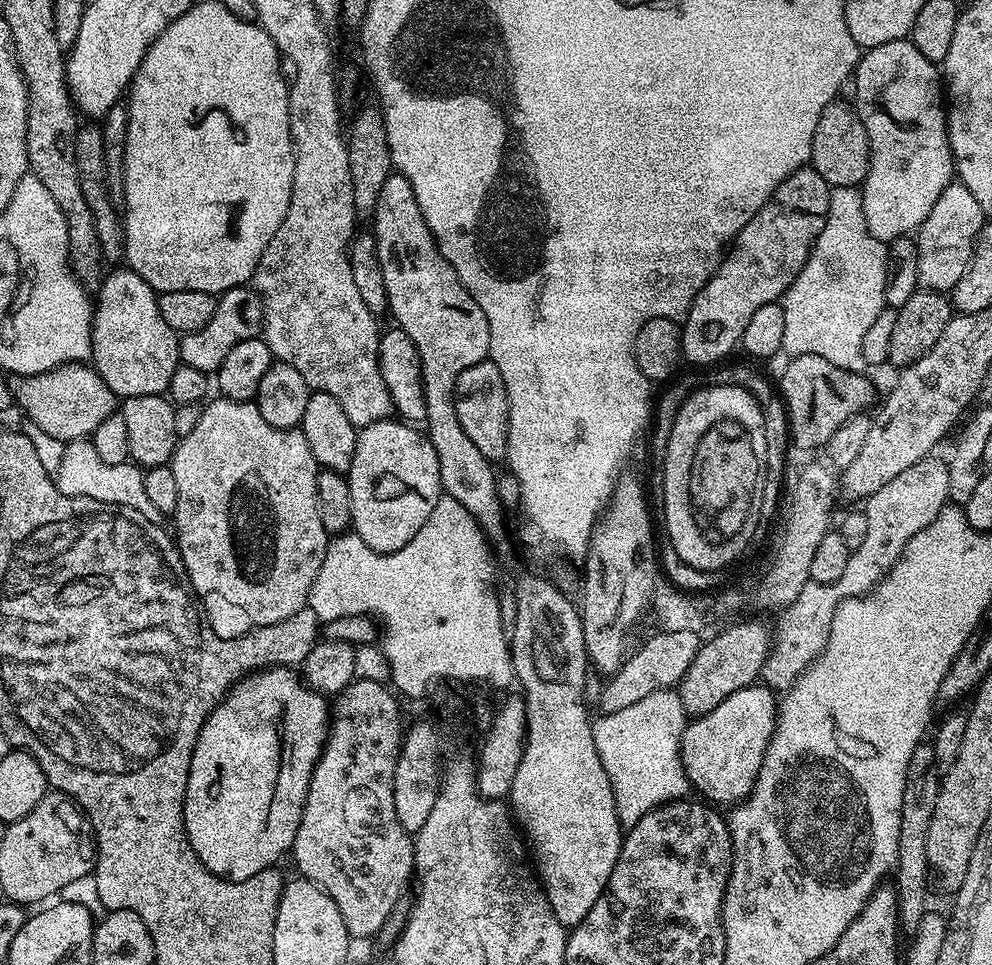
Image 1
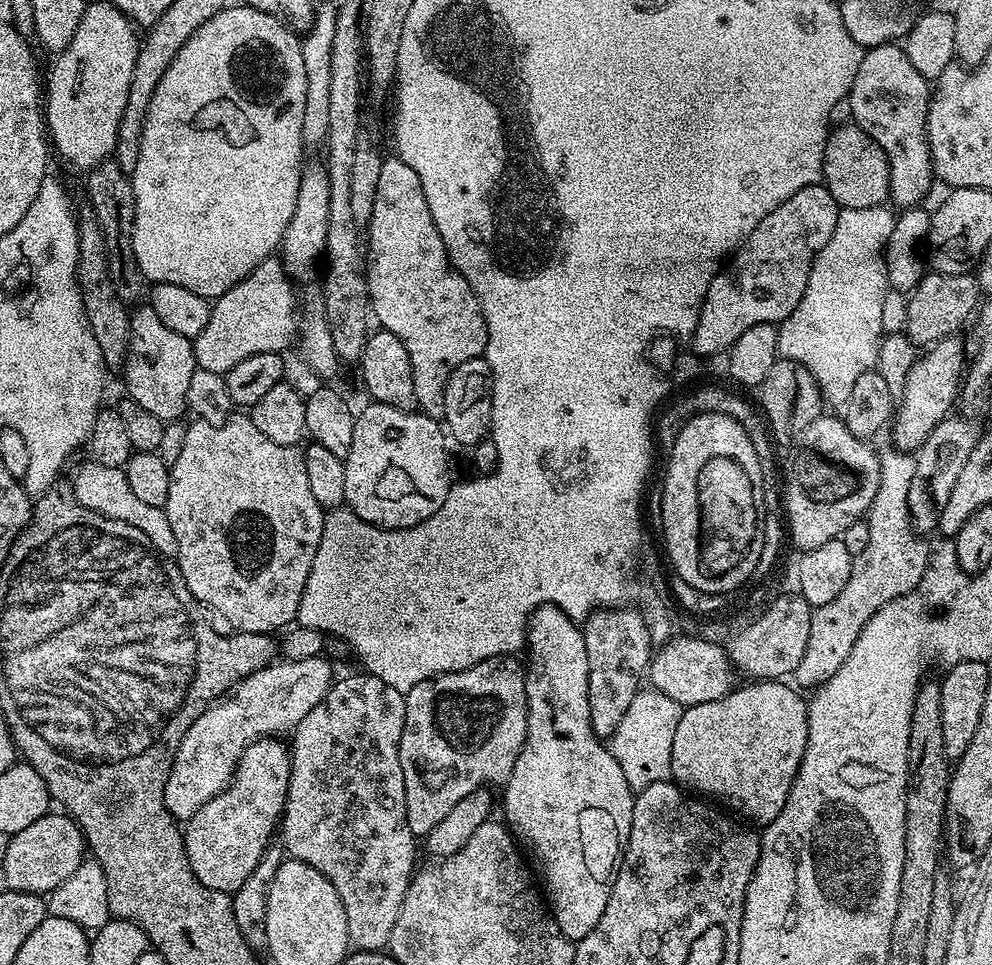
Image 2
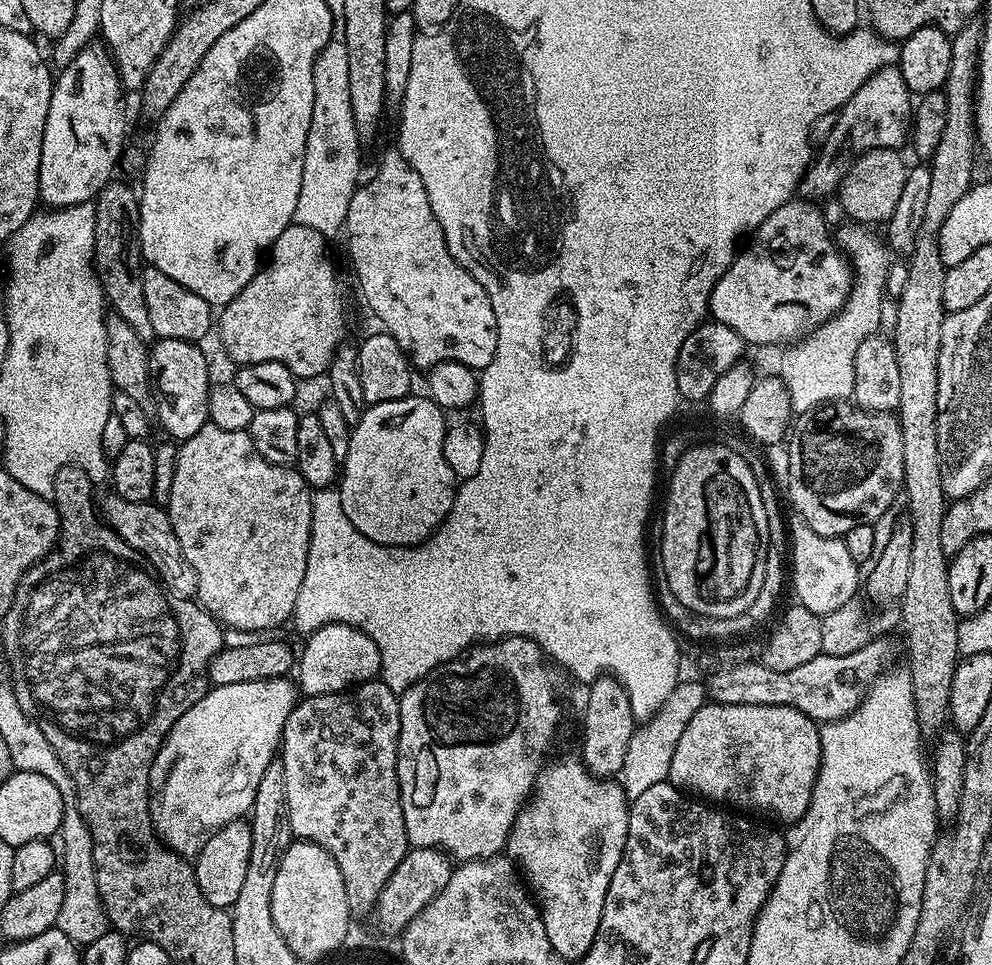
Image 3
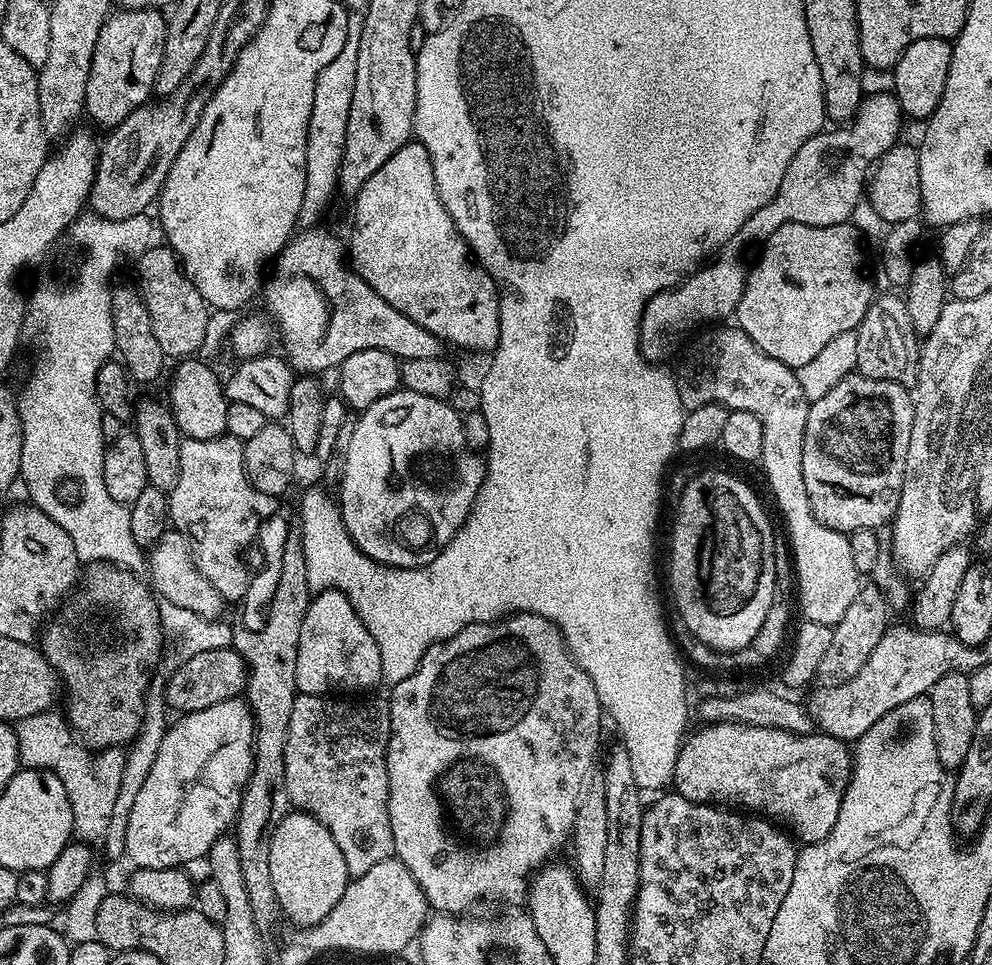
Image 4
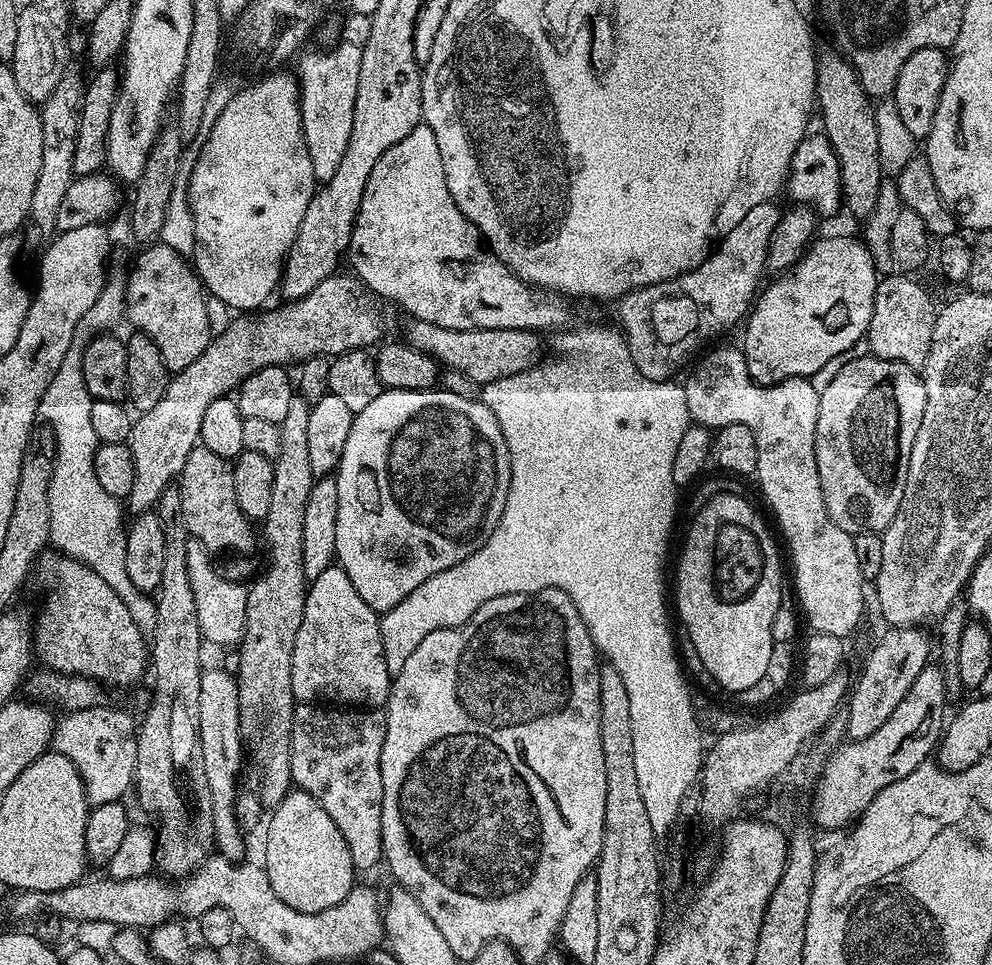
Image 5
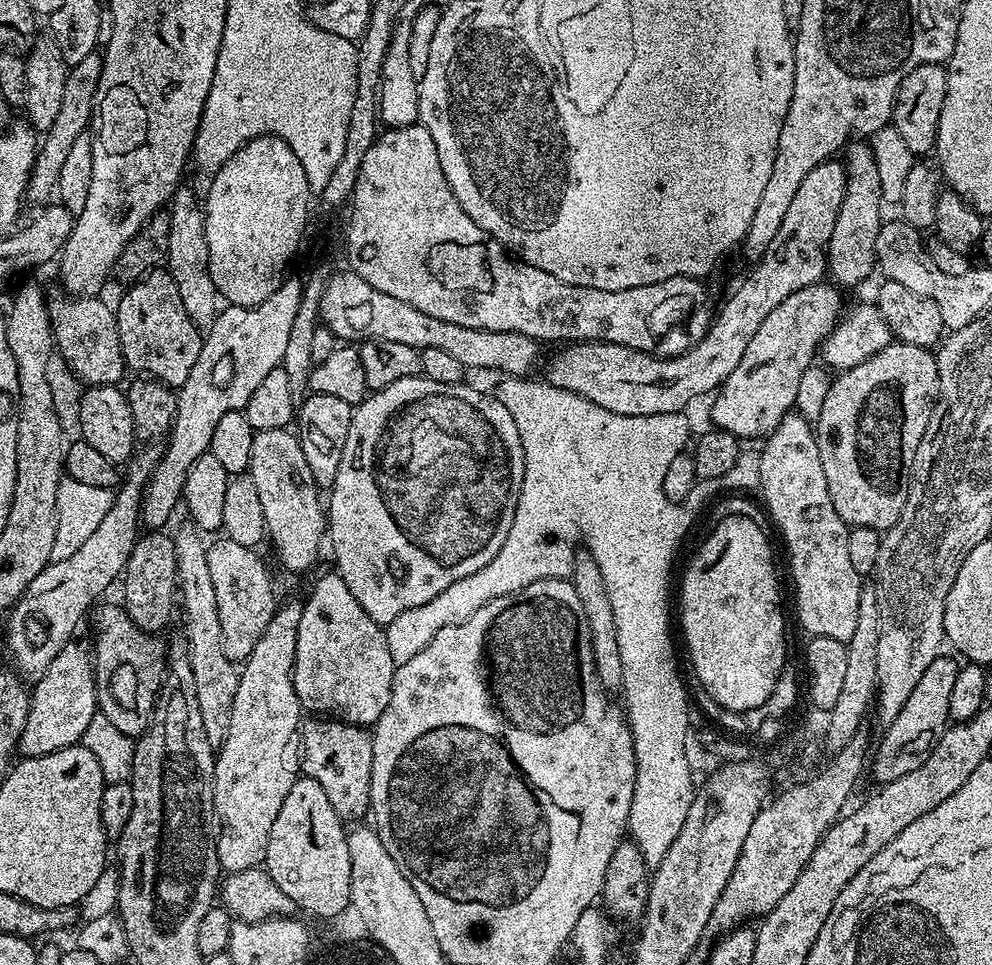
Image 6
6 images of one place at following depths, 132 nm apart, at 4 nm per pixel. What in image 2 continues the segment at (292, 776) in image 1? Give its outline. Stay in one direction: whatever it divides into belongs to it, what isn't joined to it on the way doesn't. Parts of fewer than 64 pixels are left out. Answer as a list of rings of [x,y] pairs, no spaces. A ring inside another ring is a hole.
[[[265,738],[255,740],[240,756],[236,764],[236,771],[232,773],[232,781],[214,798],[210,798],[192,817],[183,825],[184,845],[186,854],[190,858],[190,866],[202,882],[202,886],[210,886],[210,890],[237,892],[250,878],[254,866],[258,866],[258,858],[273,843],[278,832],[278,825],[284,814],[286,790],[292,769],[292,753],[287,743],[283,744],[280,738]]]

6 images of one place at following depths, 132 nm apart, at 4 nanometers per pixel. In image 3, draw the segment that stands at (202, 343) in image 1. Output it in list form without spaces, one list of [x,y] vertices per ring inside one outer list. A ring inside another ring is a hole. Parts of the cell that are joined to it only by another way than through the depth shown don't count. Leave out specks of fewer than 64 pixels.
[[[298,223],[289,224],[286,230],[282,230],[282,234],[278,234],[278,238],[272,243],[270,249],[270,257],[272,261],[265,263],[260,271],[254,274],[254,278],[242,290],[242,294],[238,294],[238,298],[234,298],[230,303],[223,305],[221,314],[218,316],[218,332],[220,328],[220,344],[224,347],[224,352],[233,360],[233,365],[253,364],[254,362],[282,362],[282,366],[286,366],[286,370],[290,370],[301,381],[312,380],[315,376],[323,377],[327,373],[331,365],[336,351],[342,346],[340,340],[344,336],[344,331],[348,328],[348,304],[344,301],[344,296],[340,293],[340,280],[336,277],[336,268],[328,261],[328,256],[324,253],[324,244],[326,238],[322,234],[318,234],[318,230],[310,230],[310,226],[302,226]]]

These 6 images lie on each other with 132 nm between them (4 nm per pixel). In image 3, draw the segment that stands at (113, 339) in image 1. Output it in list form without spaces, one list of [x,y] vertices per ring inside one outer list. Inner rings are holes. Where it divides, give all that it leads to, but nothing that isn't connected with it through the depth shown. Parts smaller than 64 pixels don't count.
[[[157,339],[151,345],[148,361],[150,362],[150,382],[156,399],[155,419],[169,432],[171,439],[183,442],[202,426],[209,423],[208,418],[208,360],[200,349],[199,343],[191,340]]]

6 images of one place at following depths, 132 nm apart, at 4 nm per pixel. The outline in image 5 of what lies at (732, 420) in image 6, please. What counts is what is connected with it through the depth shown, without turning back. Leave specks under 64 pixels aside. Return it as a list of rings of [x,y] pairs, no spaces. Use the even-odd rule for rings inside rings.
[[[828,236],[819,240],[805,251],[797,264],[777,275],[780,277],[759,293],[746,317],[742,351],[754,382],[767,386],[799,376],[810,378],[822,370],[830,358],[845,355],[867,337],[878,283],[876,260],[860,240],[851,240],[848,236]]]

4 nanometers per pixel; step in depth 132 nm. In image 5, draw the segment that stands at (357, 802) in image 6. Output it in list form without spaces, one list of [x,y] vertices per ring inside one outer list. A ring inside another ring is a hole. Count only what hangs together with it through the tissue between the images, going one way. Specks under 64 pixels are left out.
[[[300,702],[292,710],[292,730],[294,734],[290,738],[290,774],[293,785],[299,791],[310,794],[310,798],[314,798],[314,802],[318,802],[318,806],[322,806],[322,810],[326,810],[326,814],[330,814],[334,826],[338,826],[338,830],[342,830],[342,838],[346,838],[346,846],[350,846],[350,858],[357,870],[372,868],[376,863],[379,865],[384,859],[384,847],[382,846],[382,766],[380,765],[382,762],[382,742],[386,742],[384,712],[380,710],[349,710],[344,706],[321,706],[316,702]]]

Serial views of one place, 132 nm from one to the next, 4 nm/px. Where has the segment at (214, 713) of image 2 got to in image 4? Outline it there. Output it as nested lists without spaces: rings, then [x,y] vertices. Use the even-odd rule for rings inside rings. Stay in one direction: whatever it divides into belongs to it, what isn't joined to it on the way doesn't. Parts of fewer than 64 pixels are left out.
[[[235,698],[222,702],[217,702],[206,709],[185,713],[181,715],[177,723],[176,721],[168,728],[158,754],[152,765],[148,778],[145,779],[143,787],[141,787],[132,807],[132,813],[128,822],[128,830],[126,832],[126,853],[127,859],[132,860],[135,867],[146,869],[172,869],[188,866],[188,863],[198,859],[200,861],[207,857],[210,846],[214,846],[214,842],[218,842],[218,838],[225,835],[235,825],[236,816],[240,813],[240,803],[242,802],[243,787],[248,783],[250,774],[252,773],[252,763],[254,762],[255,746],[256,746],[256,719],[252,717],[252,710],[248,707],[248,701],[244,698]]]

